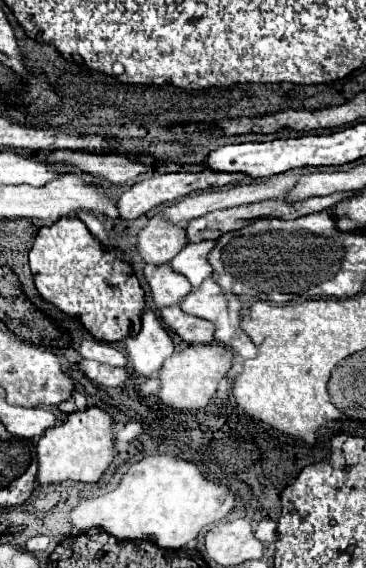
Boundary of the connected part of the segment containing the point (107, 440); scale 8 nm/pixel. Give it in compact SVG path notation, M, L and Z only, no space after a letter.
M88 408L82 412L74 412L68 416L66 422L48 428L38 444L38 484L60 484L64 480L78 480L78 482L98 482L108 464L114 458L112 450L112 418L100 408Z

